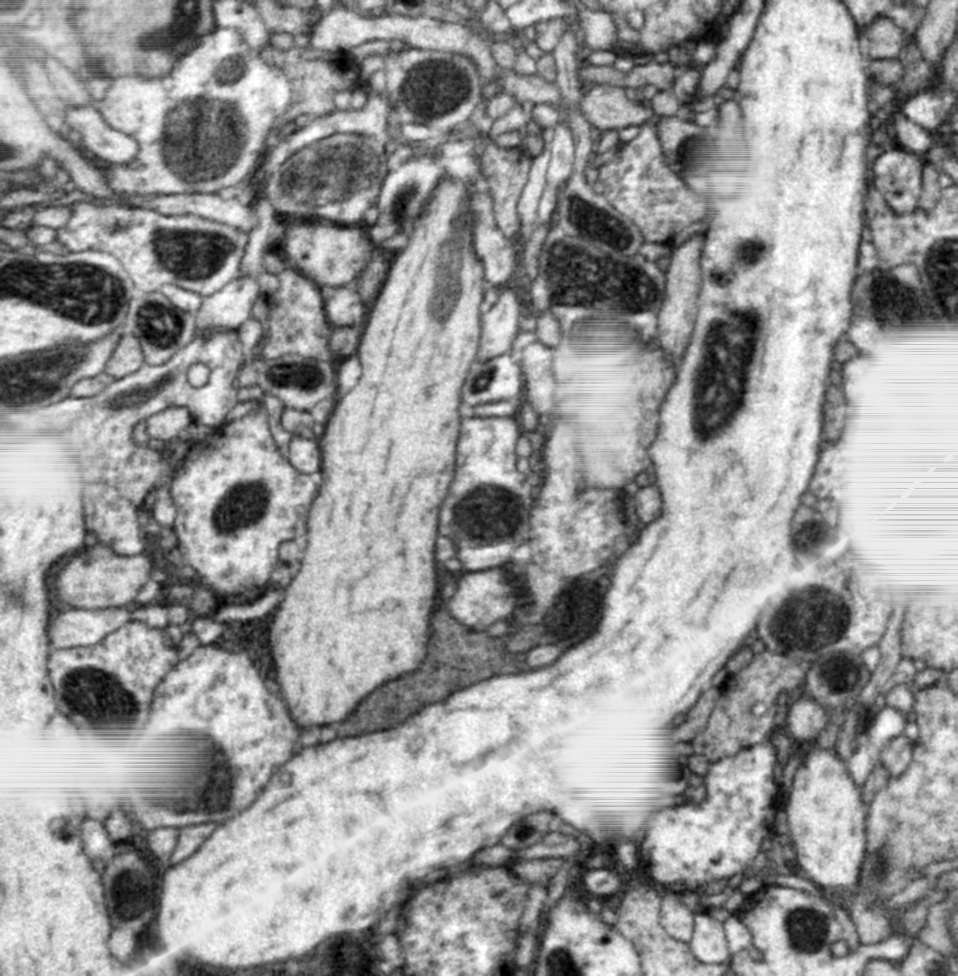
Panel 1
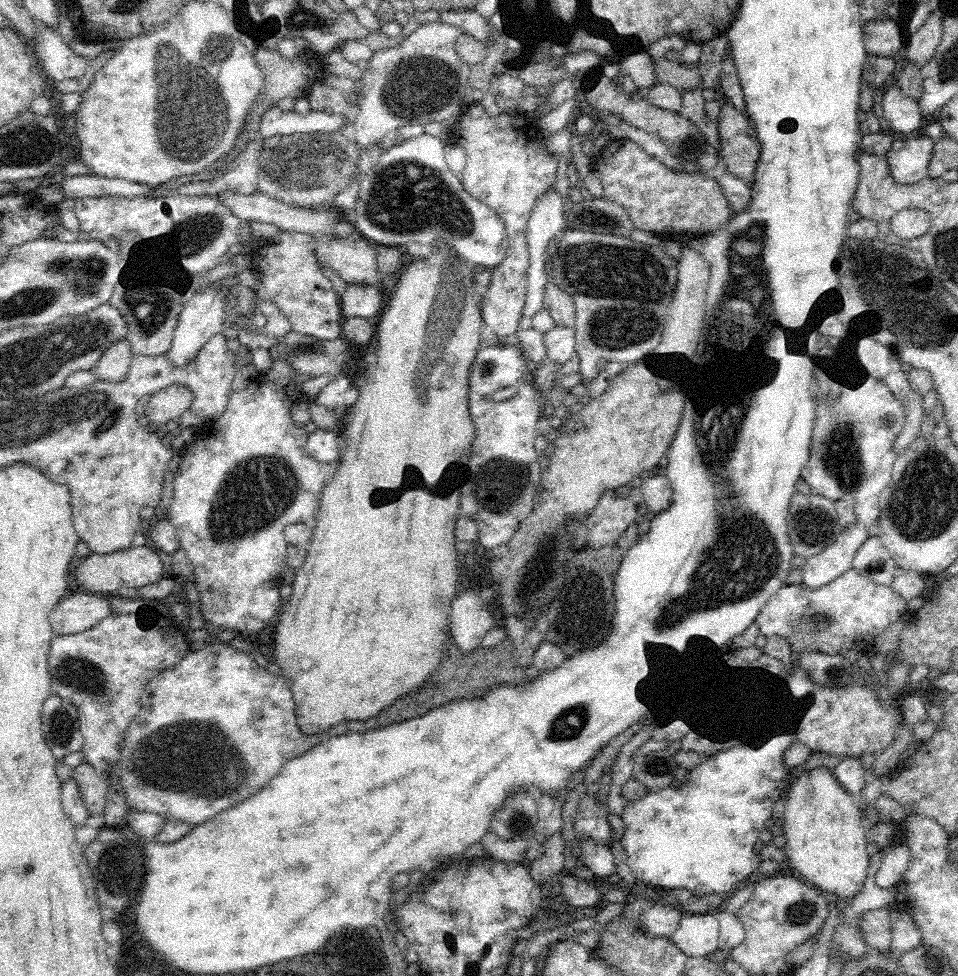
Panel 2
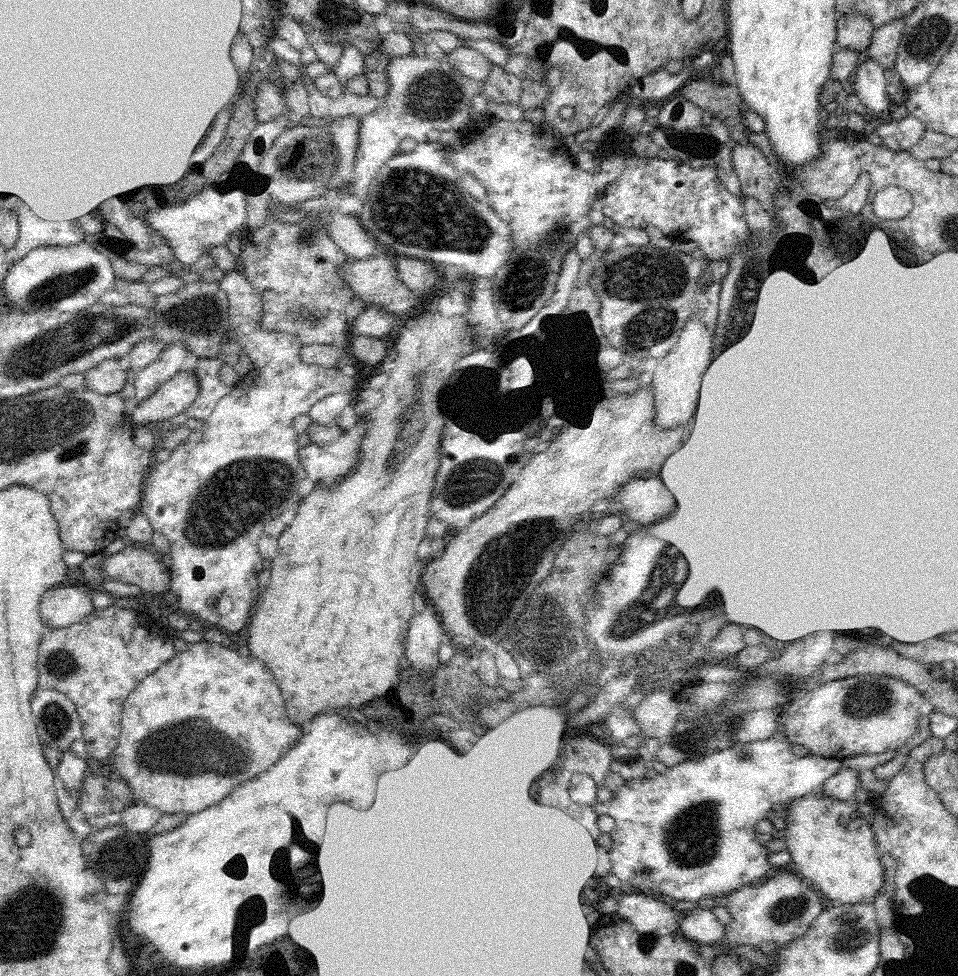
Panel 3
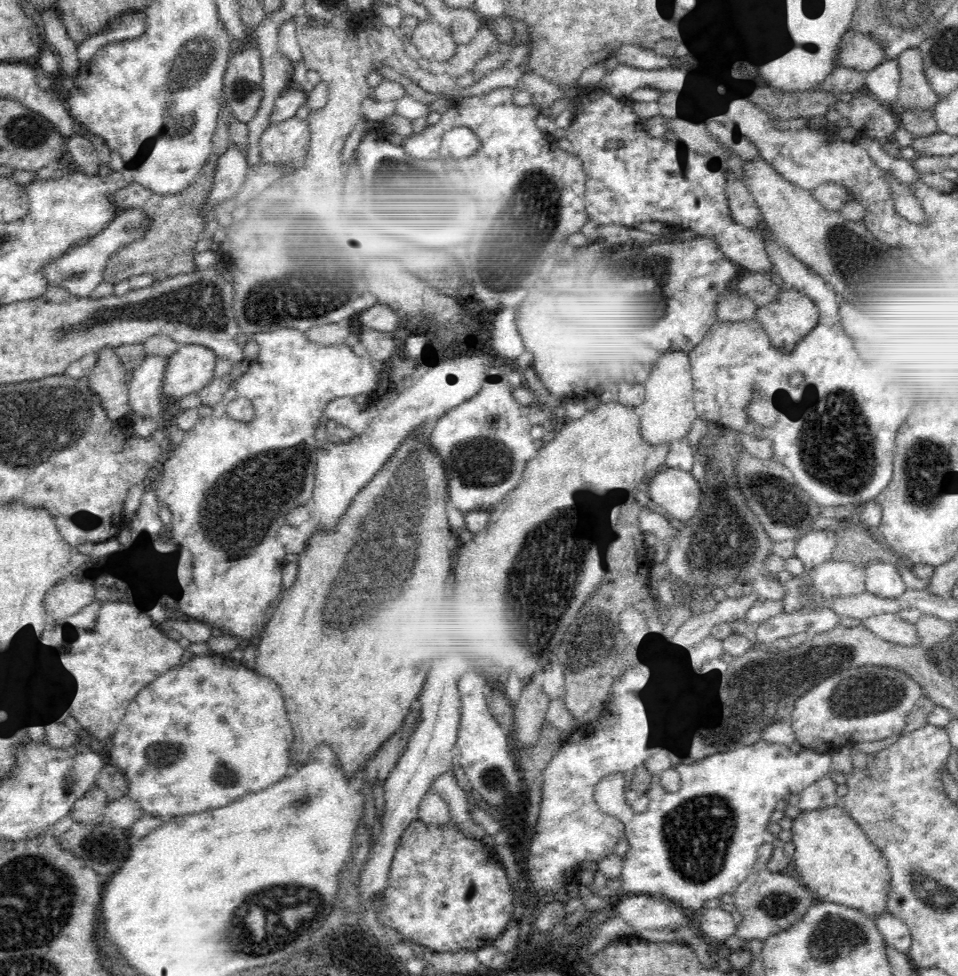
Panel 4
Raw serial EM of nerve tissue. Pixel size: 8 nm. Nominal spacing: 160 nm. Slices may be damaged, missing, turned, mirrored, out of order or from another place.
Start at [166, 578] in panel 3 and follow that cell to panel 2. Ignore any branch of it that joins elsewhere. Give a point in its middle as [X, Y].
[139, 567]

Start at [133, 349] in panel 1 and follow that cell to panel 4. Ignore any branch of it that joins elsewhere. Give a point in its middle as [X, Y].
[109, 379]

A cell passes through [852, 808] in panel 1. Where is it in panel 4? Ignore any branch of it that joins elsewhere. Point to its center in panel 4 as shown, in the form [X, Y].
[834, 857]

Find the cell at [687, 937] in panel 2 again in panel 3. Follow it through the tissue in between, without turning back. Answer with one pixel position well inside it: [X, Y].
[700, 927]

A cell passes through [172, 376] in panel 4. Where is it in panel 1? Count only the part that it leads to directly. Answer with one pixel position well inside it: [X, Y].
[164, 426]

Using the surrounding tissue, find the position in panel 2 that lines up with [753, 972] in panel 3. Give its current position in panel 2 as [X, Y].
[757, 973]

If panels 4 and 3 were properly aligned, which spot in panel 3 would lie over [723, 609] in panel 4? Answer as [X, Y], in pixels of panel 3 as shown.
[699, 617]

